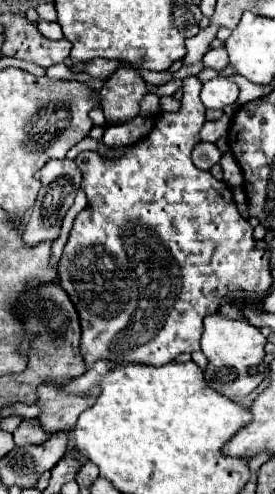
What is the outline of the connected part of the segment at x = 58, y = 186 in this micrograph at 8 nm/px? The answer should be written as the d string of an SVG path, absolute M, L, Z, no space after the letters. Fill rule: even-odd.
M55 159L55 161L47 161L47 165L43 165L43 169L39 169L37 179L43 183L37 201L31 209L31 221L27 223L27 229L23 233L23 239L27 245L37 245L41 241L47 239L57 239L59 237L59 229L61 229L61 219L67 213L67 209L73 205L73 199L77 195L77 189L81 187L81 173L79 167L75 165L75 161L71 159Z

